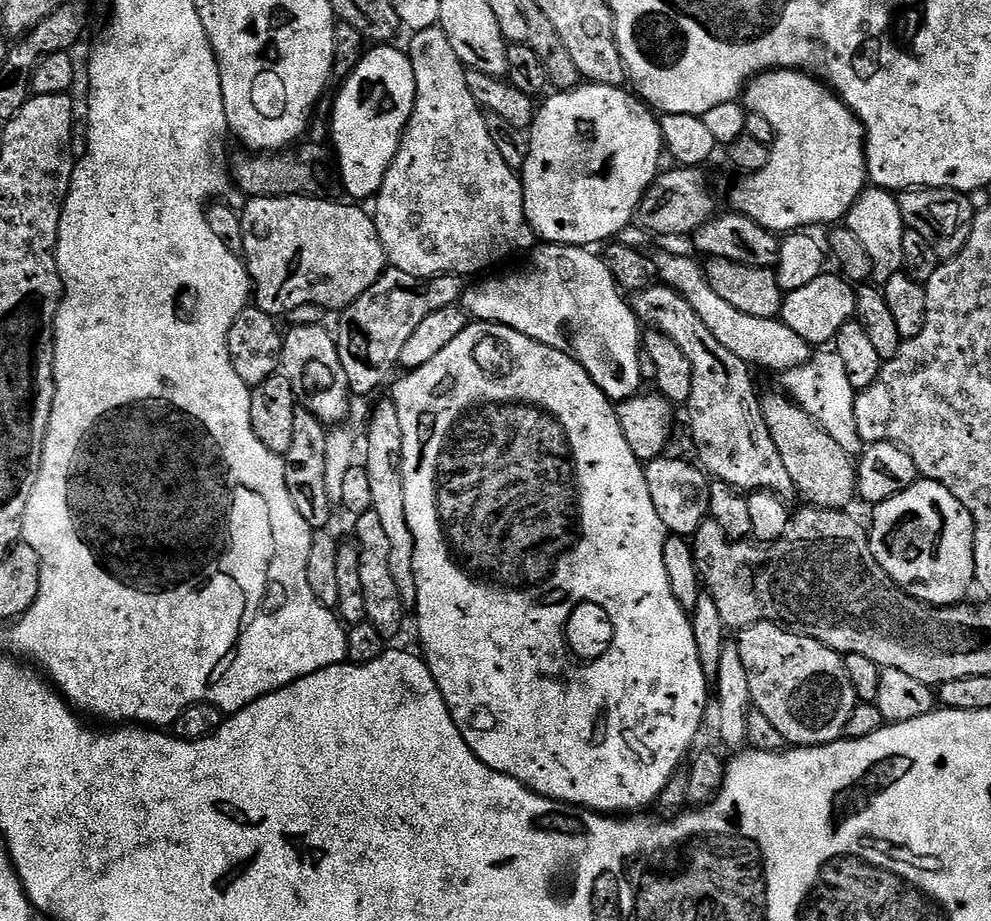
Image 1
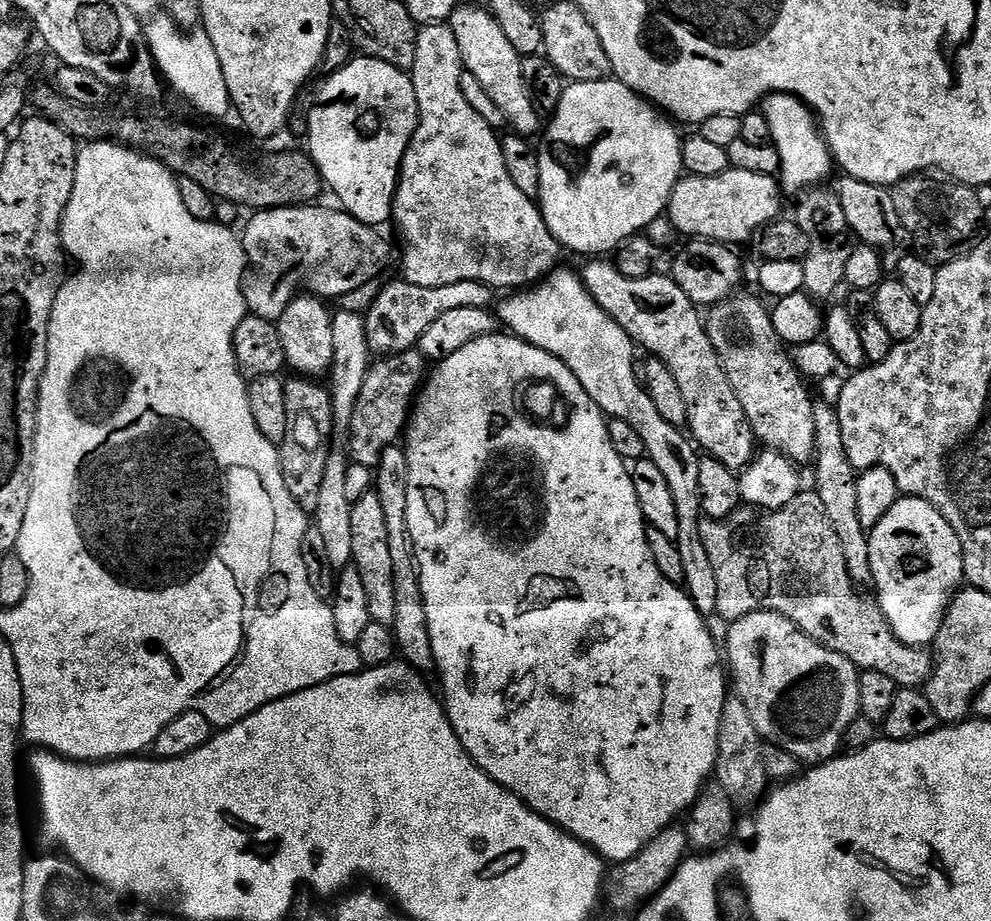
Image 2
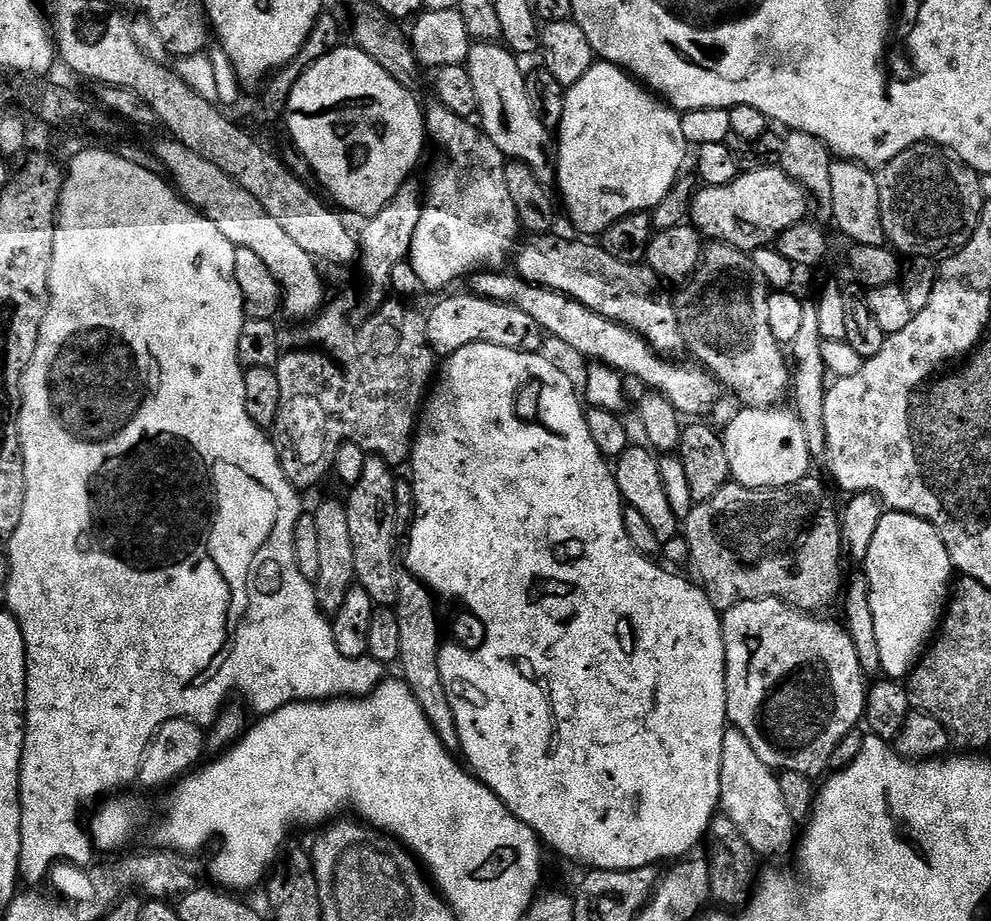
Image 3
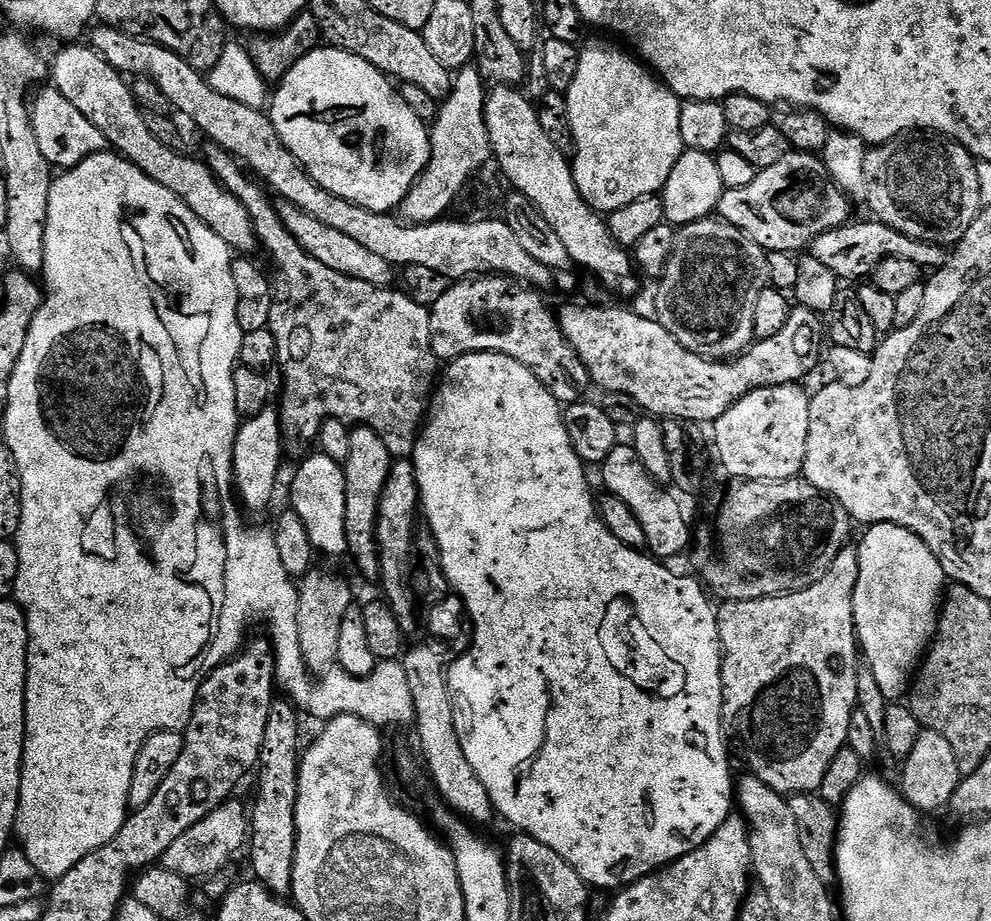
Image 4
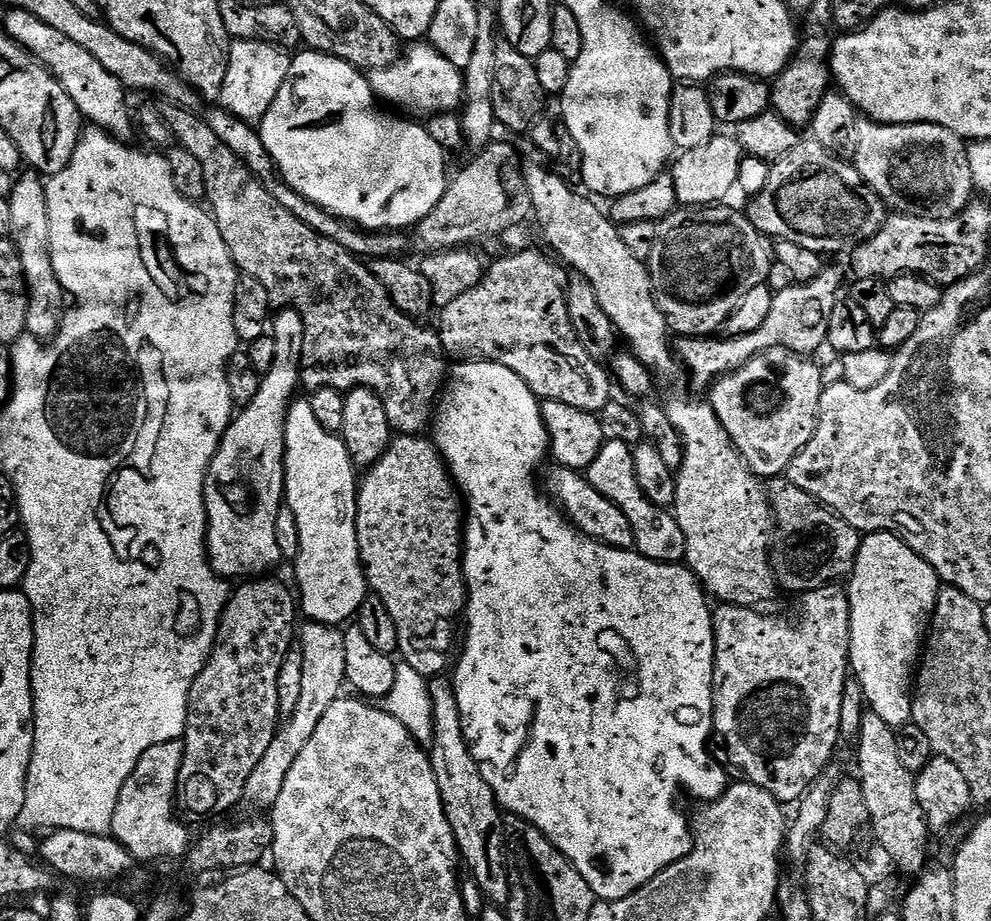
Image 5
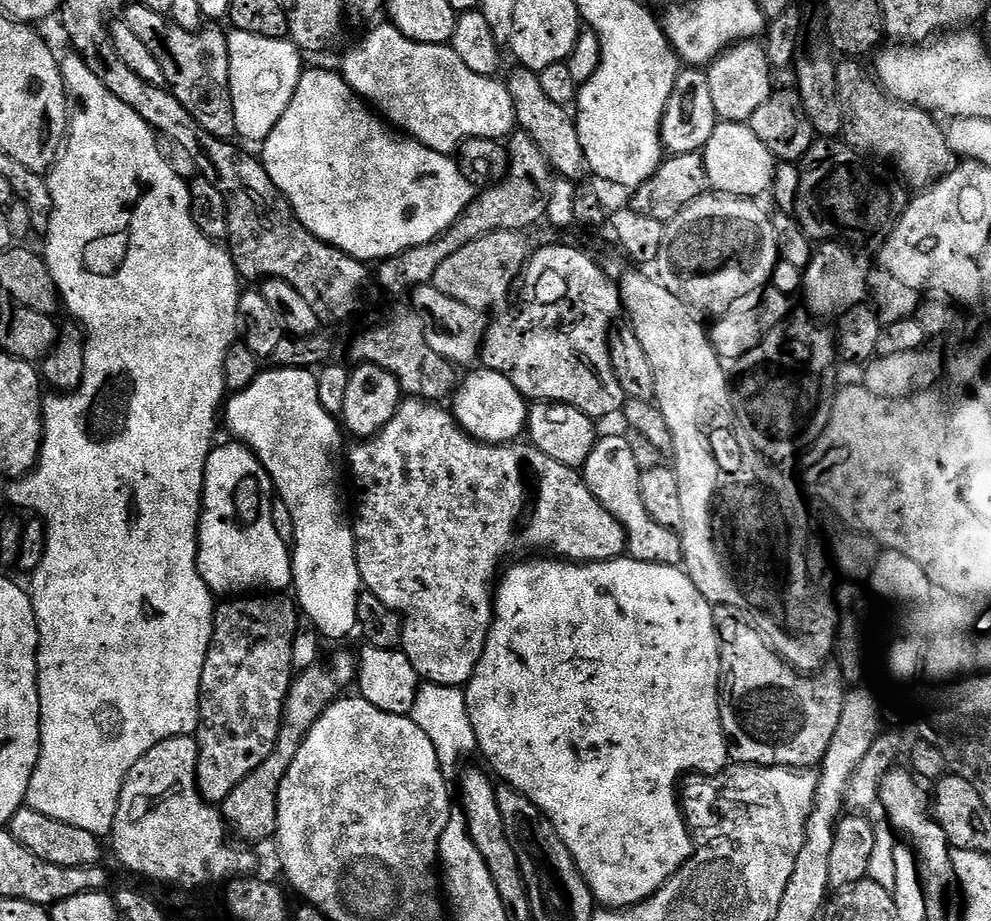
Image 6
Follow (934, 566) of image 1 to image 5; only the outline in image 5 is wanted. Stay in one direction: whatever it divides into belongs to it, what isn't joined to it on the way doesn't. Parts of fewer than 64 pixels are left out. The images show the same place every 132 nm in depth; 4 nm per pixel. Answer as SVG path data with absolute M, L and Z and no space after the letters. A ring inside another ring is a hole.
M870 532L861 539L856 564L846 584L850 602L850 650L848 662L851 675L862 686L867 707L886 726L897 729L912 723L914 677L922 659L922 645L930 628L932 612L940 593L940 576L906 542L889 532Z

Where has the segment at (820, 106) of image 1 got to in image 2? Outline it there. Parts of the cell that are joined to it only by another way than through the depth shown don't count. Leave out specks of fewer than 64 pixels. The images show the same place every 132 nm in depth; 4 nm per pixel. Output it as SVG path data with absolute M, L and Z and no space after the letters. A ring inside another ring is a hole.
M772 92L762 101L762 111L766 122L770 122L772 143L778 150L780 170L778 180L785 193L799 194L805 188L820 186L834 172L834 159L828 142L820 130L820 125L807 104L796 96L785 92Z

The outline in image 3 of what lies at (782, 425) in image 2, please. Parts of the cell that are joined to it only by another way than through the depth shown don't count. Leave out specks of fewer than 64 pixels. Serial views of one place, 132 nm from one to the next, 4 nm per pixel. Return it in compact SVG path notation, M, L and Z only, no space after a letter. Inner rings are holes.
M723 242L709 243L705 247L702 260L702 270L697 271L677 291L681 292L674 296L685 349L689 353L692 351L692 356L696 359L693 361L711 372L727 391L729 388L736 392L741 405L749 408L774 408L783 405L790 396L790 364L786 359L785 349L770 331L770 287L767 281L750 259L749 253Z

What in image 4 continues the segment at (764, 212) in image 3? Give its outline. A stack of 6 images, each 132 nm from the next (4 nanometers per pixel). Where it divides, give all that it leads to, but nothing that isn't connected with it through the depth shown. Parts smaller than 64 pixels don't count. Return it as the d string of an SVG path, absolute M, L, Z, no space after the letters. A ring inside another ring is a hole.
M789 150L782 162L759 169L748 186L727 189L721 194L718 216L730 222L730 226L738 226L767 253L796 254L807 249L823 232L849 223L848 207L848 197L832 181L819 155Z

